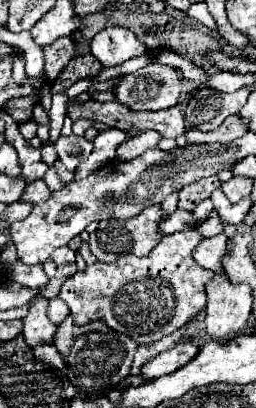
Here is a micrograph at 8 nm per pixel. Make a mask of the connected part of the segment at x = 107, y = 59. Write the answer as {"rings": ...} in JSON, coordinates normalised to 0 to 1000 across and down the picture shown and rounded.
{"rings":[[[441,64],[441,69],[395,74],[363,93],[355,127],[402,162],[457,162],[504,142],[559,132],[566,113],[535,98],[535,88],[512,74]]]}

